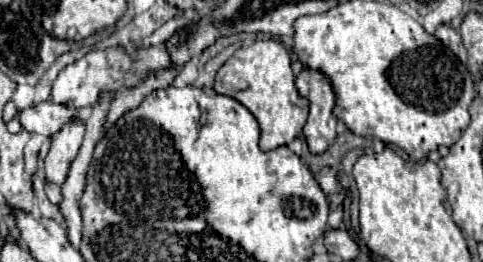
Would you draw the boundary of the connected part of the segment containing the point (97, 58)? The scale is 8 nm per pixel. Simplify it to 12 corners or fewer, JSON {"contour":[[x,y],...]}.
{"contour":[[164,44],[92,50],[68,64],[52,102],[94,106],[102,92],[170,68]]}

